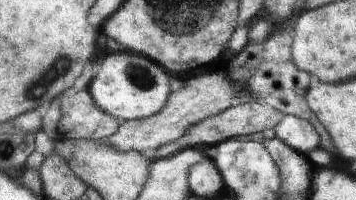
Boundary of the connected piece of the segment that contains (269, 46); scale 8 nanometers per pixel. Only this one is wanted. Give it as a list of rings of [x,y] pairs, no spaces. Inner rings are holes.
[[[282,28],[282,31],[273,29],[271,35],[260,43],[250,42],[235,55],[234,59],[228,63],[228,73],[237,80],[240,80],[245,89],[241,92],[240,103],[254,102],[266,103],[278,111],[285,114],[292,114],[302,119],[309,120],[314,127],[318,128],[321,137],[320,146],[330,155],[337,155],[337,147],[332,141],[328,130],[319,125],[316,114],[308,107],[305,93],[312,83],[312,75],[301,70],[294,62],[291,56],[291,45],[293,34],[288,28]]]

